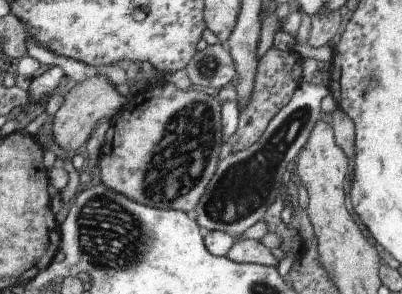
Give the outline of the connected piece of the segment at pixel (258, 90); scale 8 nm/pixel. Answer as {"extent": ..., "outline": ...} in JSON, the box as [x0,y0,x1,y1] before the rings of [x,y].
{"extent":[231,46,303,152],"outline":[[[291,46],[288,50],[269,48],[259,59],[253,90],[243,108],[239,108],[239,122],[231,137],[232,152],[250,147],[261,138],[270,120],[290,101],[303,82],[303,58]]]}

